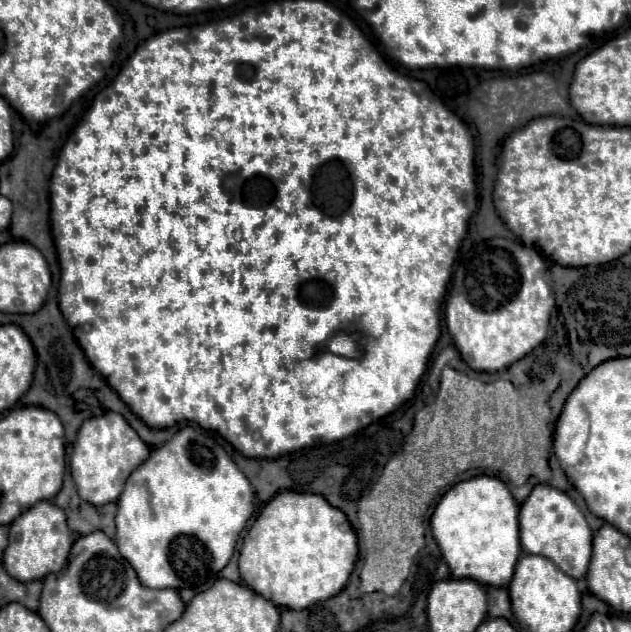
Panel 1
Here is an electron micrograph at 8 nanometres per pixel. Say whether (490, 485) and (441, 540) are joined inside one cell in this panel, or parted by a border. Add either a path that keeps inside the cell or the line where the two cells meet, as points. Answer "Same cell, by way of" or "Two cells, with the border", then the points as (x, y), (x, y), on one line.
Same cell, by way of (479, 485), (467, 513), (455, 524)

